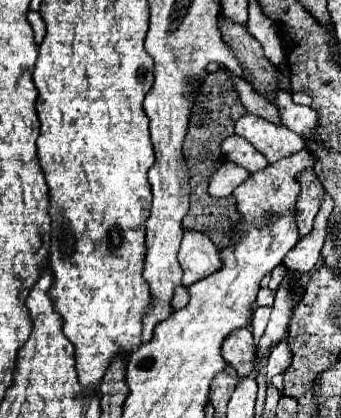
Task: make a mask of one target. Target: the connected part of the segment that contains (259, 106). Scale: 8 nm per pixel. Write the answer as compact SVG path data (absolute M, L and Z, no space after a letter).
M231 76L231 80L235 84L235 90L239 94L241 104L245 106L245 110L249 114L257 114L257 116L261 116L261 118L265 118L265 120L269 120L273 124L281 124L279 116L277 116L277 108L275 108L273 102L265 100L247 80L237 78L237 76Z

